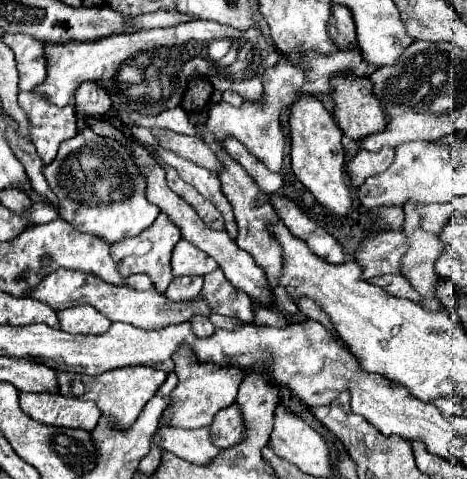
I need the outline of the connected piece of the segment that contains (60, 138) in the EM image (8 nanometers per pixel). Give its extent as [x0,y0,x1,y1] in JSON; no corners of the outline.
[19,92,77,166]

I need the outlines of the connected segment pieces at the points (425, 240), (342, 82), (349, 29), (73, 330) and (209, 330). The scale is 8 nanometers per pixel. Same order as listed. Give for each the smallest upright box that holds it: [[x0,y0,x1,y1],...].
[[399,202,443,310],[329,76,385,140],[329,4,355,48],[57,306,111,334],[189,316,215,338]]

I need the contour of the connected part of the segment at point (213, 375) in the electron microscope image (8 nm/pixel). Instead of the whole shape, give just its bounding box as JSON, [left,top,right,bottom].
[165,346,243,428]

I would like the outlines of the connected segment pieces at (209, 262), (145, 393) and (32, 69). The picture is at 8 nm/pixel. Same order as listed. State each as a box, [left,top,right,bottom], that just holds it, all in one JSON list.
[[171,240,217,276],[57,366,167,430],[3,34,45,90]]

